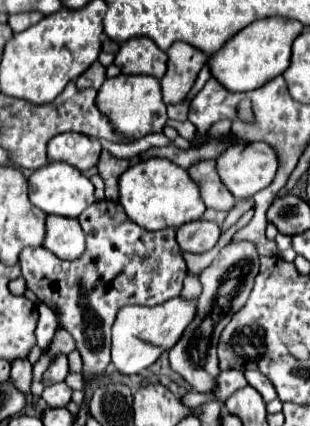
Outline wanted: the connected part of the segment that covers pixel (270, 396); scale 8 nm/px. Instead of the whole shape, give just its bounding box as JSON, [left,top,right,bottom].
[245,371,277,403]

